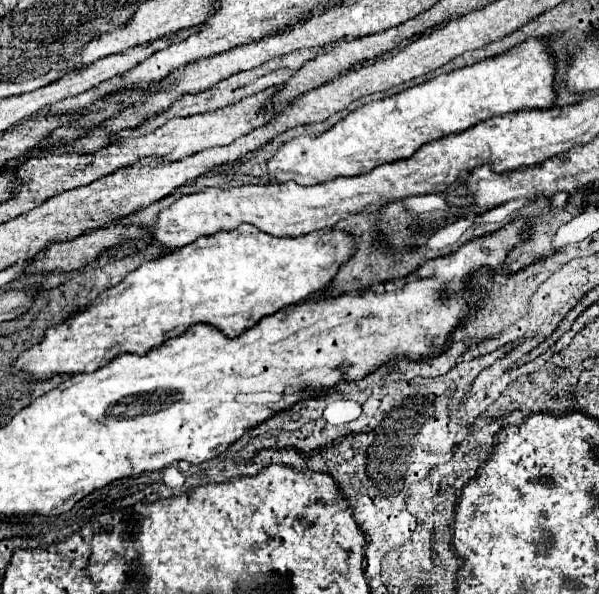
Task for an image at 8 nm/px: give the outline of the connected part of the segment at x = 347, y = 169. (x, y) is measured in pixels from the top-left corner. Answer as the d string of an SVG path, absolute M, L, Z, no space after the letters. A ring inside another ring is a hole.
M527 40L515 46L513 50L509 50L507 54L437 76L431 82L425 82L415 88L407 88L401 94L395 94L391 98L363 104L361 108L349 112L343 120L339 120L335 126L331 126L329 130L325 130L323 134L315 138L297 136L293 140L287 140L273 154L273 158L267 160L269 180L277 184L283 184L287 180L293 180L297 184L319 184L335 176L357 176L357 174L373 170L379 164L393 162L399 158L409 158L423 144L443 138L453 132L463 132L475 126L477 122L483 122L495 116L505 116L505 114L519 112L519 110L551 108L553 98L555 98L553 72L555 72L555 62L551 54L547 52L547 46L543 46L543 40Z

